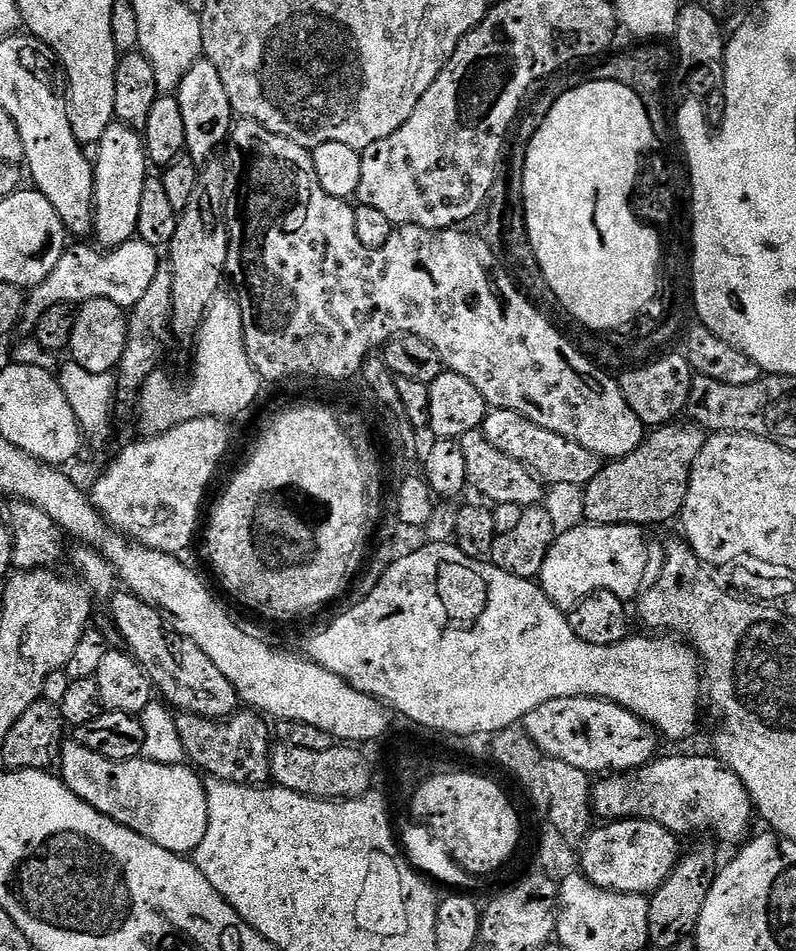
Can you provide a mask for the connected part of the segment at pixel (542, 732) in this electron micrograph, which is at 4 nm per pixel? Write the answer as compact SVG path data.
M563 696L542 702L528 712L522 727L540 751L589 774L623 774L645 767L657 755L658 736L652 725L596 696Z

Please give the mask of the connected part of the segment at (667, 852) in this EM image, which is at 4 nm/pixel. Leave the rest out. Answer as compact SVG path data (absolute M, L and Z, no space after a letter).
M613 820L596 828L584 840L584 849L578 852L578 864L585 876L602 888L615 892L652 894L670 876L681 855L677 833L663 828L656 820Z

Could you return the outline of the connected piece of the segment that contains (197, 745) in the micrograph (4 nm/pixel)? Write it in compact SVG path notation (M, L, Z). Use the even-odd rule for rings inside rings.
M236 710L227 718L217 719L209 722L204 718L193 719L194 722L189 726L188 732L192 735L190 740L190 752L197 756L204 763L203 771L212 772L217 768L221 777L239 781L240 768L252 772L255 768L265 767L266 761L270 756L270 743L268 744L268 728L259 720L261 717L255 711Z

